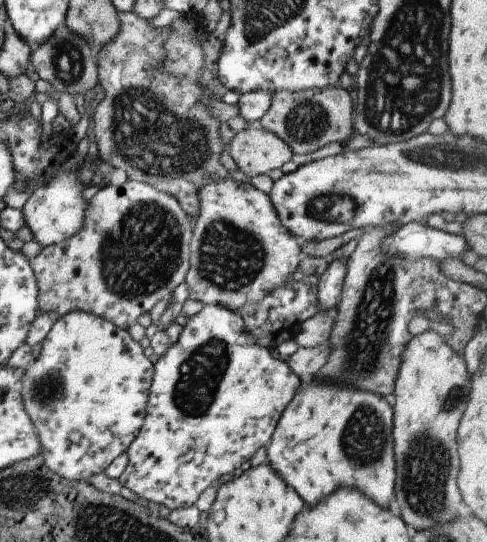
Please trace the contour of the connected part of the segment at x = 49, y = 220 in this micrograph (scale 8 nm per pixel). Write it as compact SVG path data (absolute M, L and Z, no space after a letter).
M85 134L75 146L73 154L63 163L57 176L46 185L36 186L30 197L21 207L24 226L31 230L32 238L42 247L53 245L69 239L81 226L84 220L87 202L82 200L82 190L86 187L75 175L77 164L85 158L90 138Z

